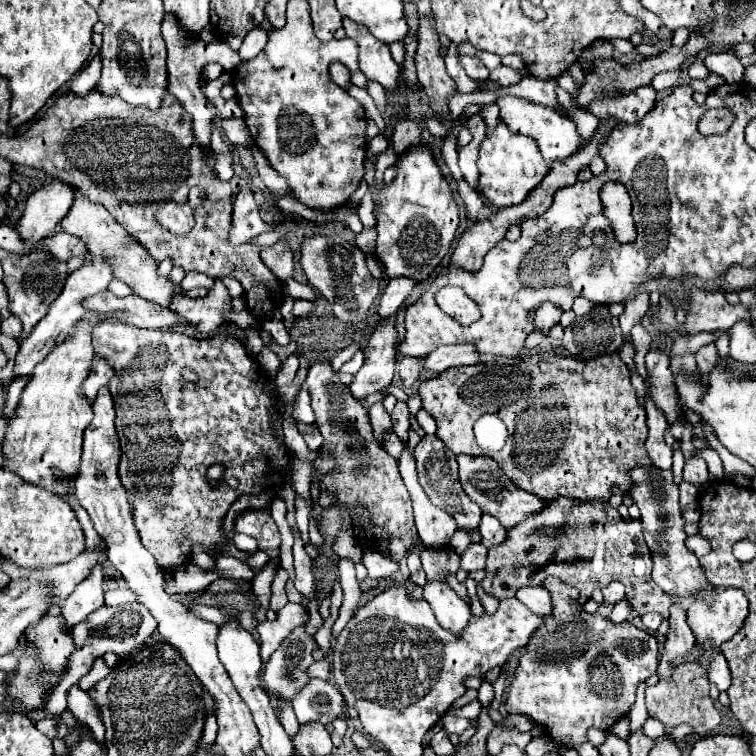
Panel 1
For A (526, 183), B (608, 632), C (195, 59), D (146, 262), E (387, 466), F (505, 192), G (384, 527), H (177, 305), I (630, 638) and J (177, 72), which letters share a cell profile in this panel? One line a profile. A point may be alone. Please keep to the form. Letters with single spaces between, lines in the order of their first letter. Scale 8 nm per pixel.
A F
B I
C J
D
E G
H

